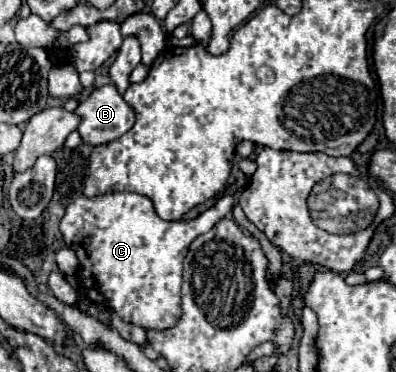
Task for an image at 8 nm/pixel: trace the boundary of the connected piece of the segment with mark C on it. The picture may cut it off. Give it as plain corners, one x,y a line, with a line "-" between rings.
104,193
104,195
98,195
98,197
86,197
86,195
80,195
78,199
74,199
68,207
66,207
66,213
62,217
62,223
60,223
60,233
64,237
64,243
66,247
70,247
78,261
80,261
80,267
78,267
78,277
80,277
80,291
84,293
86,299
94,301
94,303
102,303
104,307
112,309
124,323
132,323
132,325
138,325
142,329
156,329
156,331
164,331
164,329
170,329
178,323
180,315
182,315
182,307
180,307
180,285
182,285
182,261
188,253
188,245
194,241
194,237
198,237
200,233
206,233
208,229
212,229
216,225
218,219
222,219
226,213
230,213
234,207
234,197
222,197
218,199
218,203
214,207
210,207
208,211
204,211
200,217
192,219
192,221
162,221
158,215
156,215
156,209
152,205
152,199
144,197
144,195
138,195
138,193

